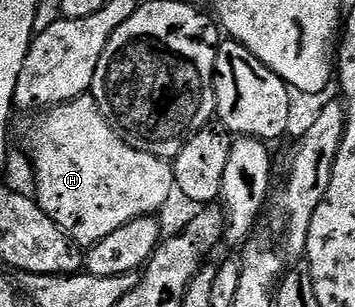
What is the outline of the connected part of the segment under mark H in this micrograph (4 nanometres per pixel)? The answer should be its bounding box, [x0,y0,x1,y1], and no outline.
[31,95,176,244]

